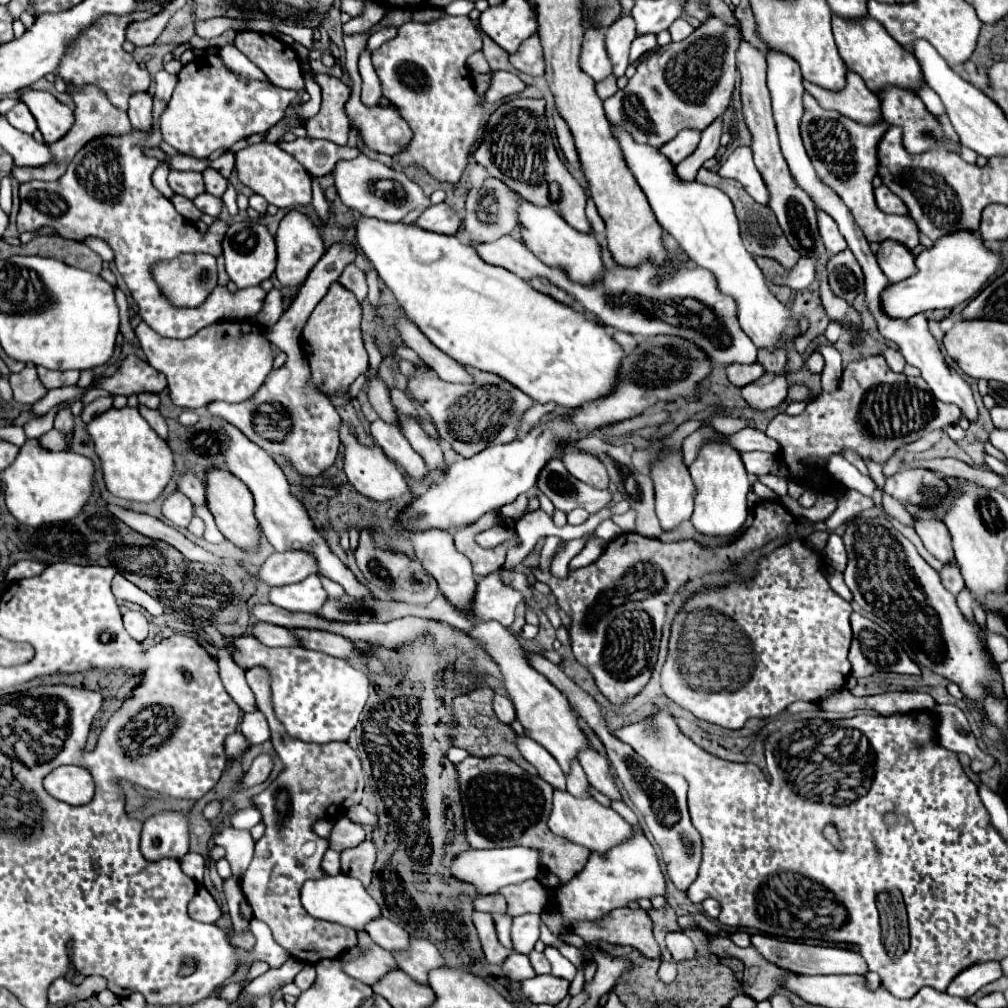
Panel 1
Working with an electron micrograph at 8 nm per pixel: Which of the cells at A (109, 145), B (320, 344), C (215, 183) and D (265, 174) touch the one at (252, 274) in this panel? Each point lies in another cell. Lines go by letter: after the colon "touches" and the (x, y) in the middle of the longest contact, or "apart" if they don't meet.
A: touches (240, 288)
B: apart
C: apart
D: apart

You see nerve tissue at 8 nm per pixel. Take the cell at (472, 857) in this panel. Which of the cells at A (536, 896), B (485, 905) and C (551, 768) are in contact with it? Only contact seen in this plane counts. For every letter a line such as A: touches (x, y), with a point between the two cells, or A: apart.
A: touches (518, 882)
B: touches (487, 894)
C: apart

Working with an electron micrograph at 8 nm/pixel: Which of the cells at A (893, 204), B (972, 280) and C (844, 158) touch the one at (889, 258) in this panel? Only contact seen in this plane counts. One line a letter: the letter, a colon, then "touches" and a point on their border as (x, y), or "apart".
A: apart
B: touches (910, 275)
C: touches (897, 241)

